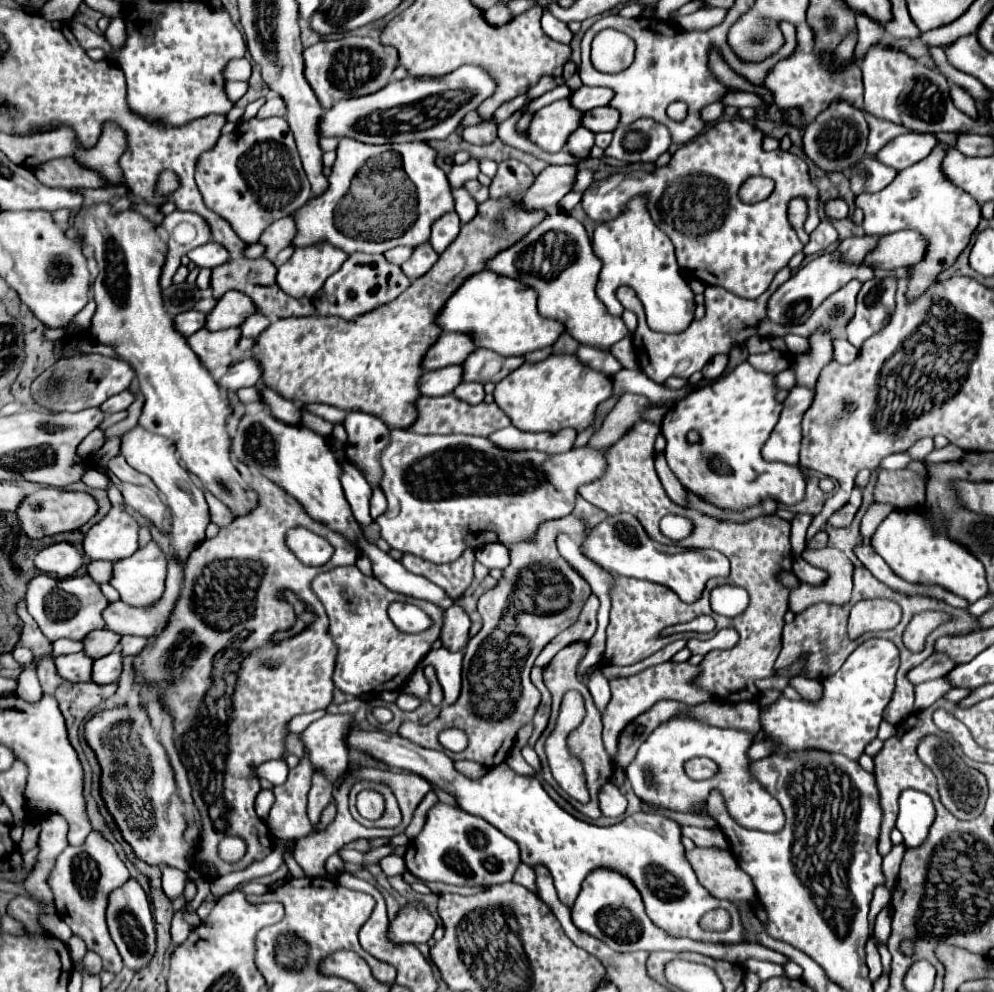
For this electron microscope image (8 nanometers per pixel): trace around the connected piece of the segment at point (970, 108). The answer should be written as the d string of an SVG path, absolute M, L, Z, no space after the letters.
M952 86L952 100L954 100L954 106L958 106L958 110L962 110L964 114L970 114L970 118L976 118L978 112L976 112L976 106L974 106L974 98L960 86Z

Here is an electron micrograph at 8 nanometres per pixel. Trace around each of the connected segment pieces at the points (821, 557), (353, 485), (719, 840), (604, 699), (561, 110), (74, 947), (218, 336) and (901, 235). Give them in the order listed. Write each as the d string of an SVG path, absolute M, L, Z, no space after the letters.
M836 548L806 550L804 560L828 572L828 578L818 586L818 602L844 606L850 602L852 592L852 562L848 556Z
M342 462L342 468L344 468L342 488L344 488L348 504L352 506L352 514L356 516L356 520L362 526L368 526L372 522L372 516L370 516L372 488L356 468L352 468L350 464L344 464L344 462Z
M682 826L682 836L692 838L696 846L720 846L720 848L728 848L726 836L724 836L720 830L708 830L708 828Z
M596 670L590 680L588 680L588 690L594 698L594 704L598 708L598 712L602 714L602 710L606 710L608 702L610 702L610 688L608 688L608 680L602 676L600 670Z
M568 98L556 100L540 108L526 130L526 138L544 152L556 154L564 148L566 138L580 126L582 112L576 110Z
M72 934L72 938L68 940L68 950L70 950L72 960L78 960L78 958L84 958L84 954L86 954L86 944L82 942L82 938L78 938L76 934Z
M202 328L196 334L188 336L188 344L210 372L222 372L232 364L230 352L236 346L238 338L238 328L228 328L220 332L208 332Z
M902 230L878 240L878 246L866 254L862 260L864 266L872 266L874 270L896 270L902 266L912 266L914 262L922 260L924 254L924 240L914 230Z

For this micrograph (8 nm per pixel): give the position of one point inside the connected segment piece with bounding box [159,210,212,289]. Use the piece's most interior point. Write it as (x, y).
(186, 230)

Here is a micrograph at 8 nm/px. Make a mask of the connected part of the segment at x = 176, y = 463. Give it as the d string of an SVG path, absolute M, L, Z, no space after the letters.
M136 426L132 432L128 432L122 438L122 456L130 466L134 466L138 472L148 474L156 488L164 494L166 504L172 512L172 544L174 544L174 556L182 562L188 558L188 554L204 540L204 530L210 524L210 512L208 504L204 500L204 492L194 486L190 480L188 470L180 466L180 460L176 456L176 446L168 438L162 438L158 434L150 434L142 426Z

